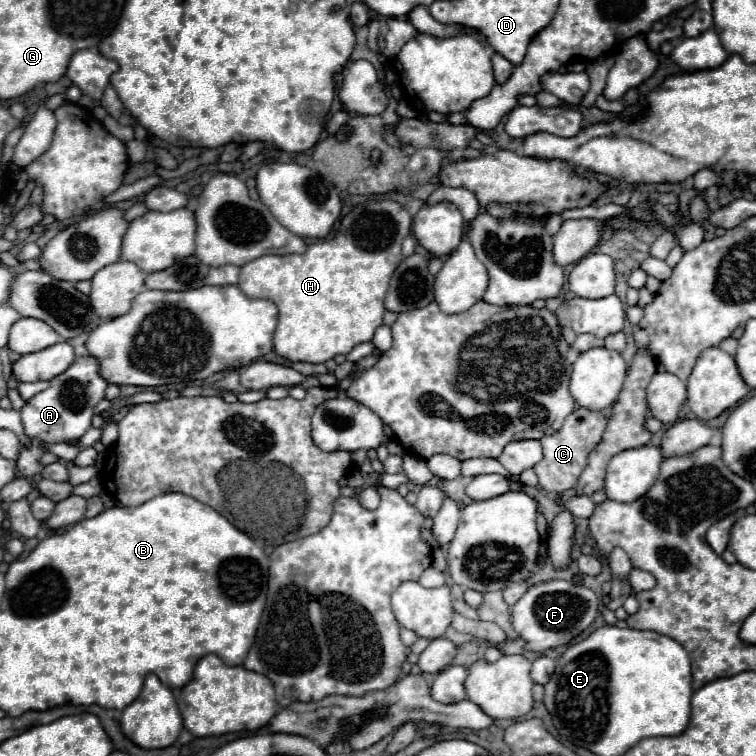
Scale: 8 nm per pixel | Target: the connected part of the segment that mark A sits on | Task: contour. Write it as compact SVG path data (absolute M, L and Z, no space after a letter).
M93 356L77 358L63 374L55 376L49 382L49 388L35 394L25 402L21 410L21 420L25 434L29 438L37 438L43 444L55 442L71 442L81 438L91 428L91 418L95 414L95 406L105 398L107 380L99 374L99 362Z

